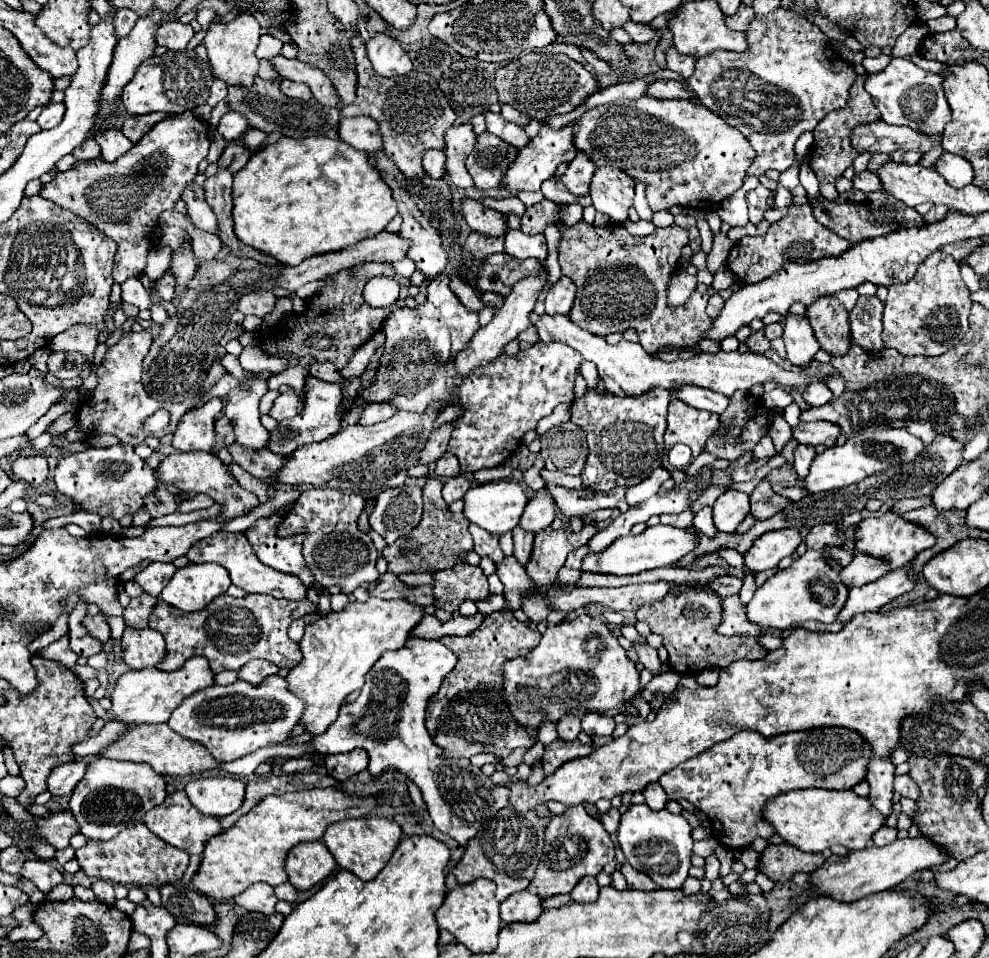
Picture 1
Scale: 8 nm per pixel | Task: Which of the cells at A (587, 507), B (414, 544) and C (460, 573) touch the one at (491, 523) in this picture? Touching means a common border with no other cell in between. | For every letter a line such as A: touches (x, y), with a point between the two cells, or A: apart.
A: apart
B: touches (466, 517)
C: apart

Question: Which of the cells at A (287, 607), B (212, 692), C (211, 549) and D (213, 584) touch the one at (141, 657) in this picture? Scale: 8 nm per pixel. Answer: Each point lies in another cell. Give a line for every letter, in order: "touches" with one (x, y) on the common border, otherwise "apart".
A: touches (164, 640)
B: apart
C: apart
D: apart

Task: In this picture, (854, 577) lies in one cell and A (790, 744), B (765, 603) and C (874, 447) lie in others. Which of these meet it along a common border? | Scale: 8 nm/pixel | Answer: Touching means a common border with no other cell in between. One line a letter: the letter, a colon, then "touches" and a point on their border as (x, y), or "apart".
A: apart
B: touches (843, 582)
C: apart

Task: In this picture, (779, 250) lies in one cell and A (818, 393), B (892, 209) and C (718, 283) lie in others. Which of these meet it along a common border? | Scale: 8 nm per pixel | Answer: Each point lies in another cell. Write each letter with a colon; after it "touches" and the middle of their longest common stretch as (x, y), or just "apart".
A: apart
B: touches (828, 228)
C: touches (731, 270)

